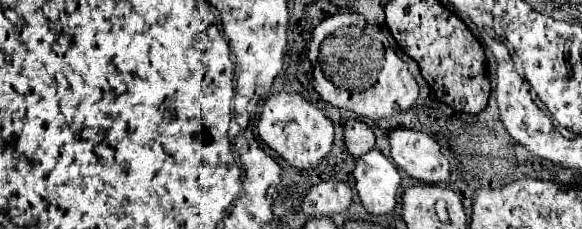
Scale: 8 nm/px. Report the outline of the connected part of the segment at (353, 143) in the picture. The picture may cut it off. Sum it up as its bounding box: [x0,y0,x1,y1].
[345,119,375,159]

